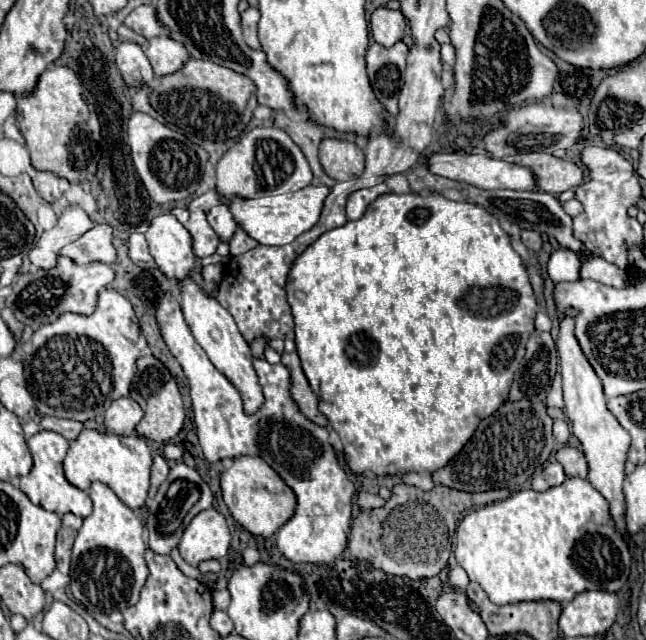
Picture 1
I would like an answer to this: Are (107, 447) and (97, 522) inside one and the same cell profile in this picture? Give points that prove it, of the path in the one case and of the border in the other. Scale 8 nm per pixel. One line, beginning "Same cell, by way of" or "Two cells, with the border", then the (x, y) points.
Two cells, with the border (88, 491), (92, 483), (96, 481), (104, 483), (130, 509), (137, 512)

